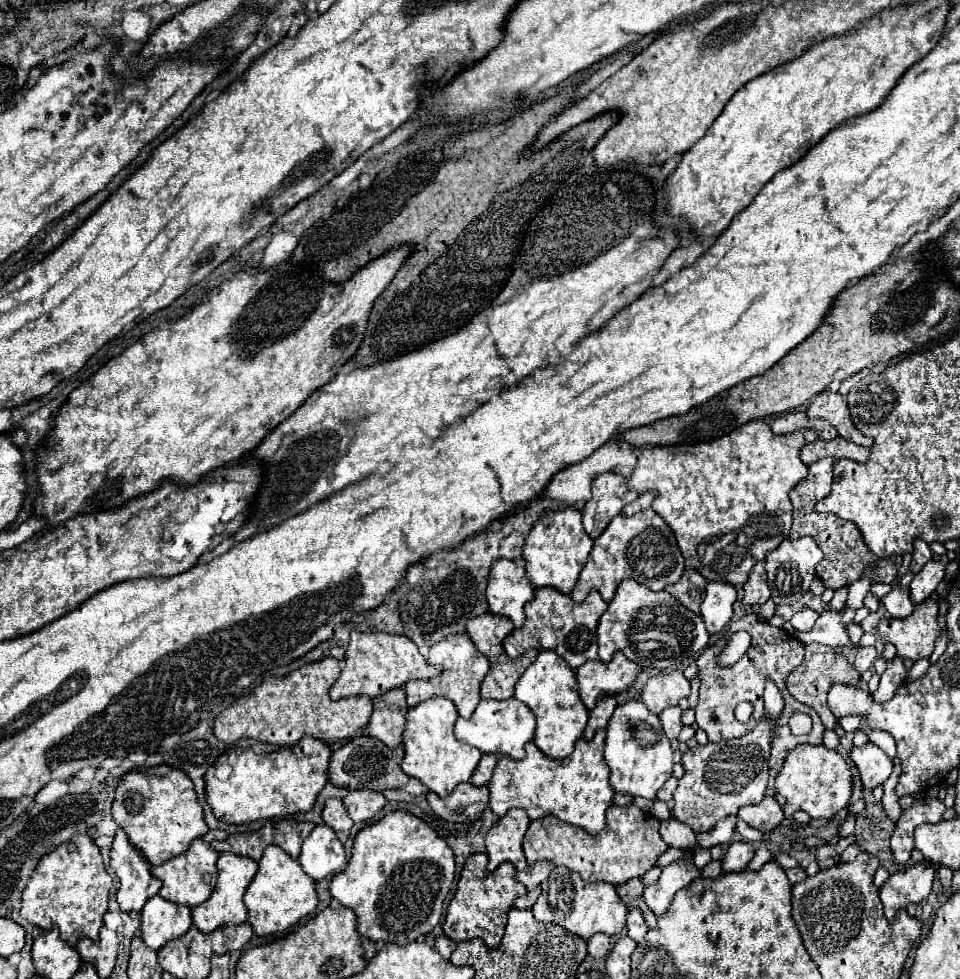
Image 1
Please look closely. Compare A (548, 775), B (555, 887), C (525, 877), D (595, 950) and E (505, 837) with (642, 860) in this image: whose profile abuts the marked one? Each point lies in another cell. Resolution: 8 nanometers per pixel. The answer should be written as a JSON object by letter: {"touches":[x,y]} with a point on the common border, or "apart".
{"A":{"touches":[577,825]},"B":{"touches":[584,879]},"C":{"touches":[544,860]},"D":"apart","E":{"touches":[522,844]}}

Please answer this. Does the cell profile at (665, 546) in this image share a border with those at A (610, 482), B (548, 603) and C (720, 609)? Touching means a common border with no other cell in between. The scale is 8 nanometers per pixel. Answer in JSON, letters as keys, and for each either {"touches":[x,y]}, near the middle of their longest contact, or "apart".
{"A":{"touches":[620,514]},"B":{"touches":[587,596]},"C":"apart"}

